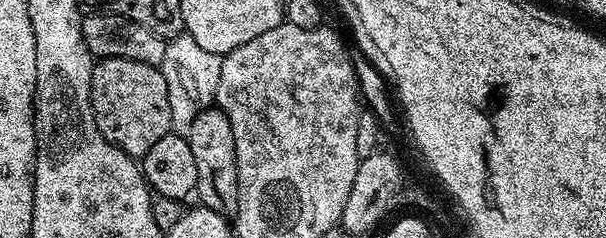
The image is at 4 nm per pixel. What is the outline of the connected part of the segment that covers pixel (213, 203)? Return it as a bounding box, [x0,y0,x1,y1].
[186,106,239,218]

